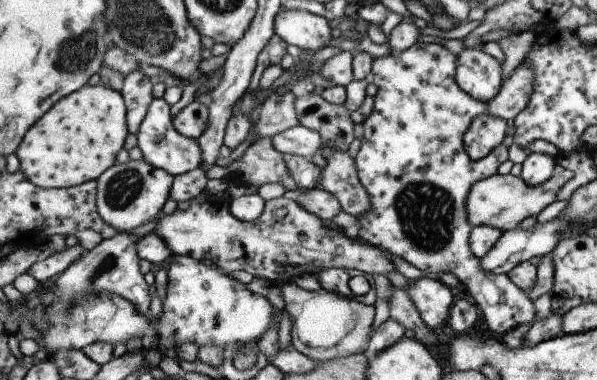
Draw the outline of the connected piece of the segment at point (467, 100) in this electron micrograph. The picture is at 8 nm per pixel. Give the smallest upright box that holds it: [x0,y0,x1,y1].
[354,43,534,338]

